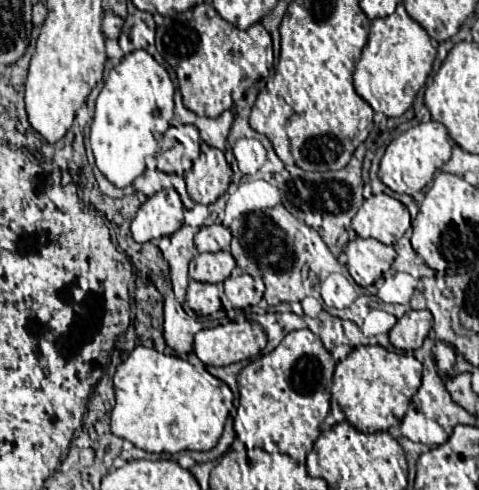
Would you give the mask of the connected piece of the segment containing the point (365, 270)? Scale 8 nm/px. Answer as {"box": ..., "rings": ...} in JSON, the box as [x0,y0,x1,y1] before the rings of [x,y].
{"box":[344,238,396,288],"rings":[[[356,238],[344,252],[348,256],[348,272],[362,288],[374,284],[396,258],[392,246],[386,246],[374,238]]]}

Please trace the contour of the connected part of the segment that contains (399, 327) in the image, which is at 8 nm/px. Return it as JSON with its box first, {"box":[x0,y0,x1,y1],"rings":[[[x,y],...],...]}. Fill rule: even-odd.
{"box":[390,310,432,350],"rings":[[[428,310],[406,312],[390,330],[390,342],[398,350],[416,350],[432,328],[432,314]]]}

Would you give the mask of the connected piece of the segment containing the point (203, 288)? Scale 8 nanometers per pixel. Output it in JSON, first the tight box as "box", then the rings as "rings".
{"box":[186,280,222,316],"rings":[[[190,280],[188,292],[186,292],[186,304],[198,314],[198,316],[210,316],[216,310],[222,308],[220,290],[214,284]]]}

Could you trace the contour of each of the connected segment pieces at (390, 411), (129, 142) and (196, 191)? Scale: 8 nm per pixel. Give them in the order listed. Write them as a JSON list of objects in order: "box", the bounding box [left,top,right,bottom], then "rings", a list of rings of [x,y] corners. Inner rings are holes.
[{"box":[330,346,422,432],"rings":[[[356,346],[336,364],[330,392],[356,430],[380,432],[402,422],[412,396],[420,388],[420,380],[422,364],[412,354],[390,352],[382,346]]]},{"box":[90,50,174,186],"rings":[[[134,50],[114,66],[98,94],[90,128],[96,166],[114,186],[132,184],[146,168],[146,156],[156,156],[160,140],[174,118],[174,82],[166,68],[146,50]]]},{"box":[186,146,233,206],"rings":[[[204,146],[186,176],[188,196],[198,204],[208,206],[228,190],[232,177],[233,171],[225,154],[217,148]]]}]

